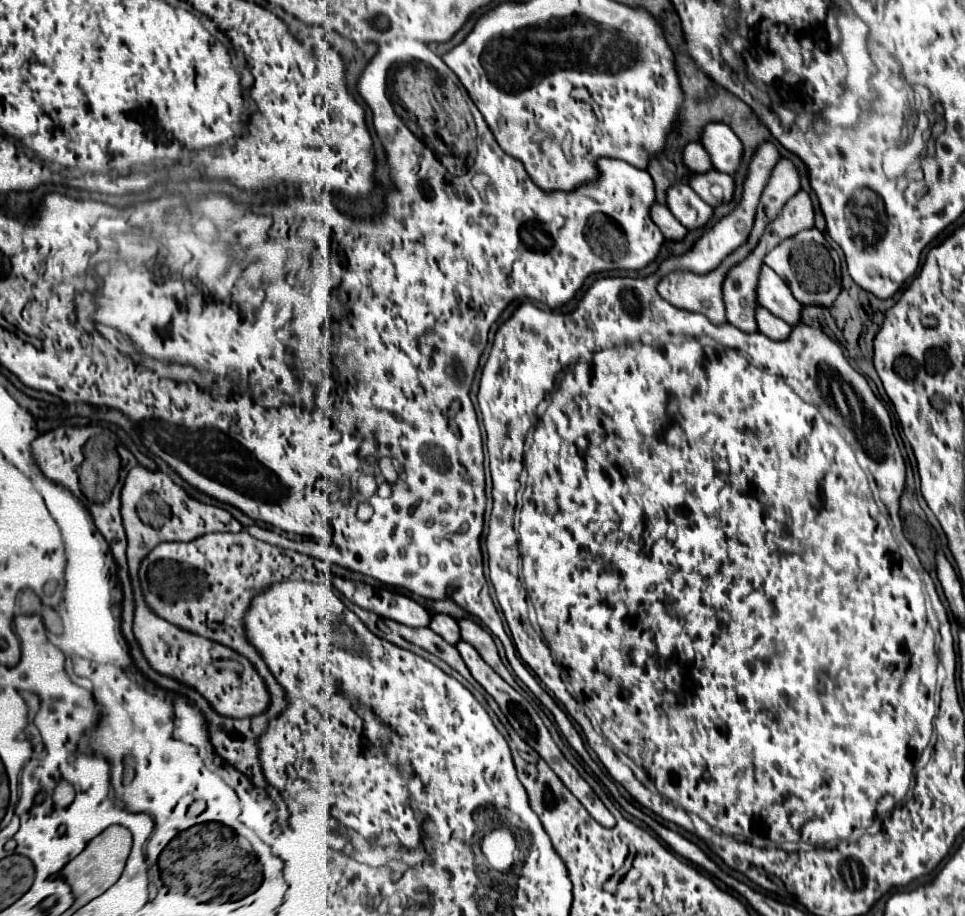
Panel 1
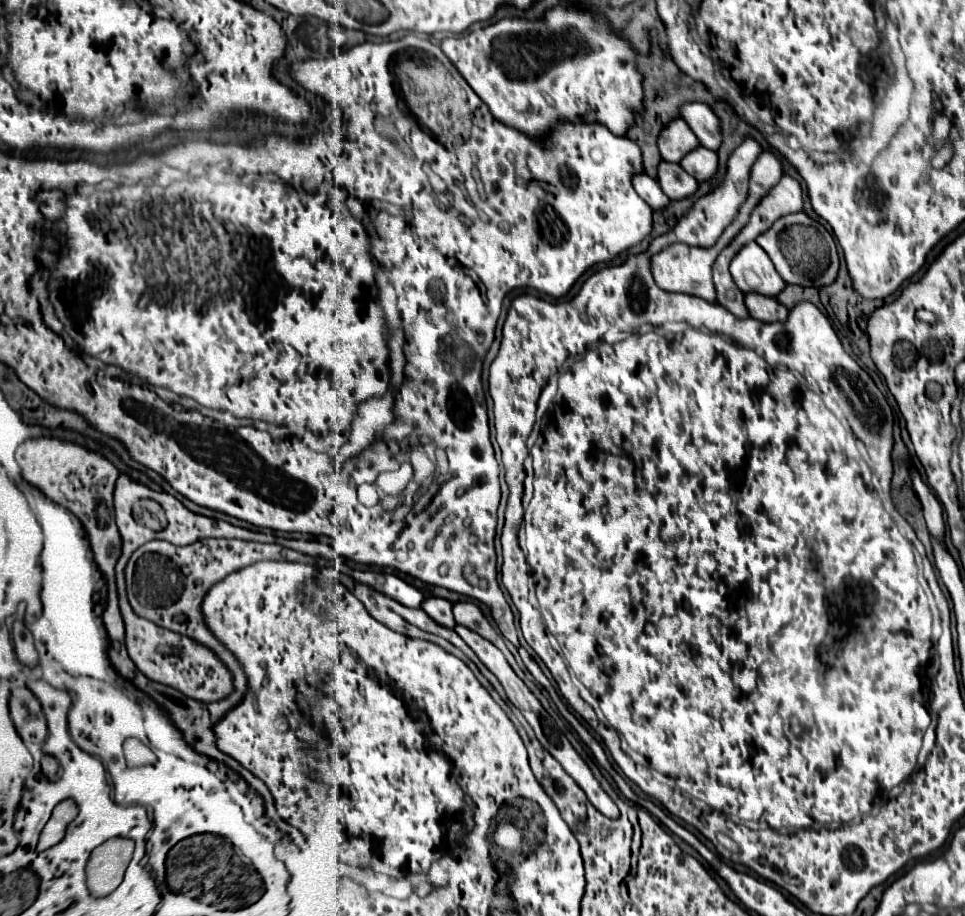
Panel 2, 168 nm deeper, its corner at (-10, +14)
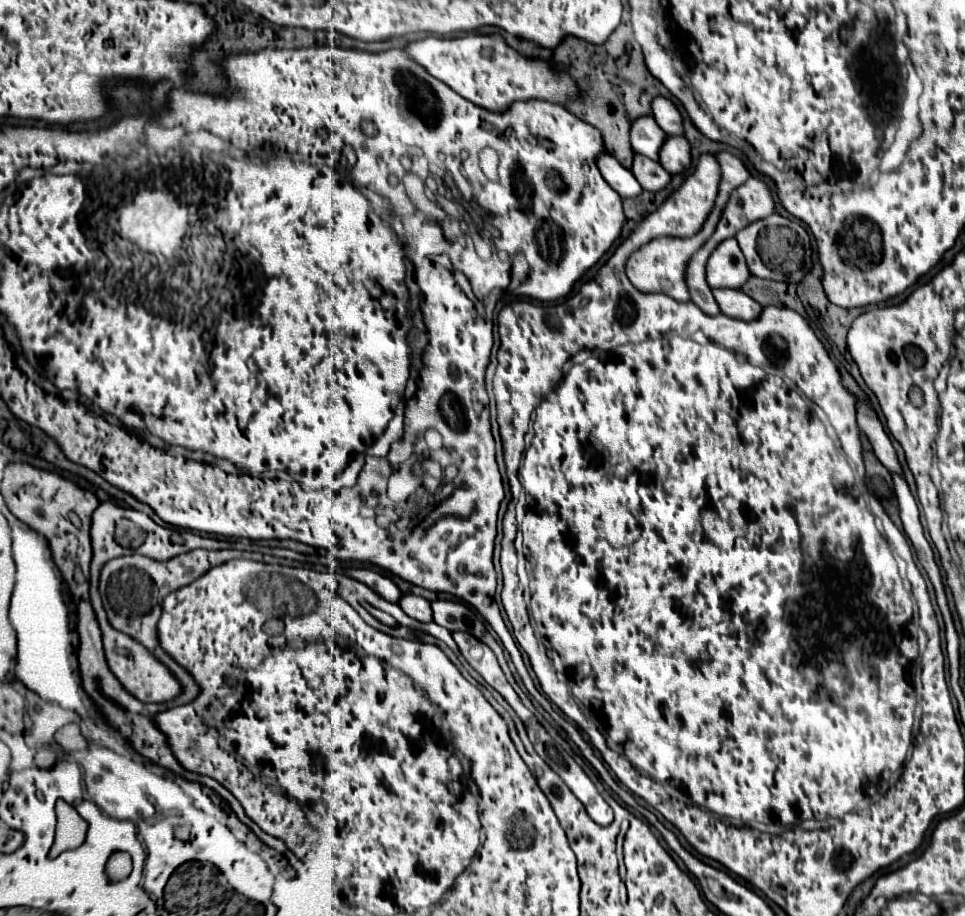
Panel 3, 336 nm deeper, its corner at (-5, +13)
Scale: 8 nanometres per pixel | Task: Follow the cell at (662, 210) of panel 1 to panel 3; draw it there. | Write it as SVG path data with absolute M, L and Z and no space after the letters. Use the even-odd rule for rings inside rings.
M612 154L598 158L598 166L600 166L606 182L610 182L610 186L614 190L618 190L618 194L622 198L638 198L644 192L642 186L638 184L638 180L634 178L634 174L630 170L626 170Z

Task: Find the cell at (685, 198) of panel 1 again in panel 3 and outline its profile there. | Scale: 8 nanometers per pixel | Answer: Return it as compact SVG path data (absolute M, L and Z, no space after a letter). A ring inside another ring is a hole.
M638 154L638 158L634 158L632 174L640 182L640 186L648 192L660 192L670 184L670 174L660 166L660 162L650 160L642 154Z

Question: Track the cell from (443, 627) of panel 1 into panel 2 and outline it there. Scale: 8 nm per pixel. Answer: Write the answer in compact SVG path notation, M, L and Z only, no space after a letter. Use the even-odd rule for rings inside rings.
M427 597L421 605L421 609L433 619L437 621L439 625L443 627L449 627L453 629L455 627L455 621L453 621L453 613L451 613L451 603L447 599L441 599L441 597Z

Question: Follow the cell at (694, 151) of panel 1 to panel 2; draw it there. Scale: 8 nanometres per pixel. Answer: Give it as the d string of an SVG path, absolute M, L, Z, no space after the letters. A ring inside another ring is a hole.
M683 119L671 121L671 125L667 125L663 133L659 133L659 141L657 141L661 157L667 159L669 163L679 163L685 153L695 149L695 145L699 147L699 141Z

